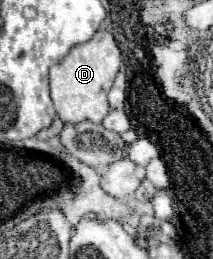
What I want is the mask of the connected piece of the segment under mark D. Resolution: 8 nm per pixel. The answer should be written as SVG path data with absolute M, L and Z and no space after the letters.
M96 32L88 42L76 44L58 64L50 68L50 96L56 114L62 122L78 124L80 120L92 120L100 124L110 112L106 94L120 70L122 54L110 32Z

